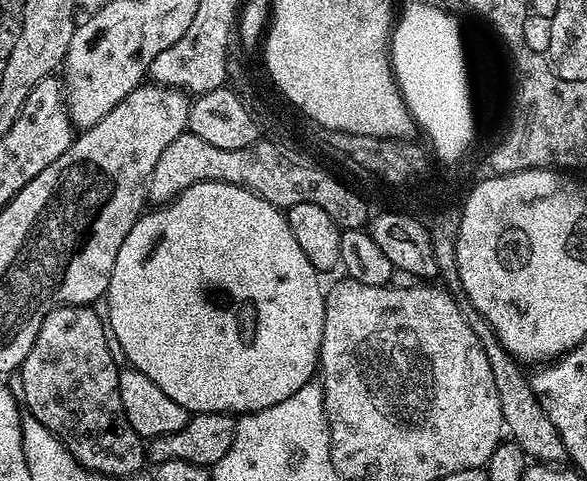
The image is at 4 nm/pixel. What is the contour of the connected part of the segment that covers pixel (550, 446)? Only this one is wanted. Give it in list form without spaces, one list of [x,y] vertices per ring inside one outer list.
[[[464,302],[462,308],[465,321],[473,329],[473,333],[477,333],[477,341],[481,341],[481,349],[485,349],[485,357],[489,357],[489,369],[493,369],[506,434],[514,443],[521,445],[528,460],[548,465],[566,464],[567,450],[561,441],[561,433],[557,433],[557,429],[553,429],[553,421],[545,417],[545,409],[541,409],[541,401],[537,401],[531,388],[530,378],[525,374],[519,360],[507,352],[505,345],[501,345],[497,333],[493,333],[493,325],[489,325],[489,321],[485,321],[485,317],[481,317],[481,313],[477,313],[477,309],[471,303]]]

